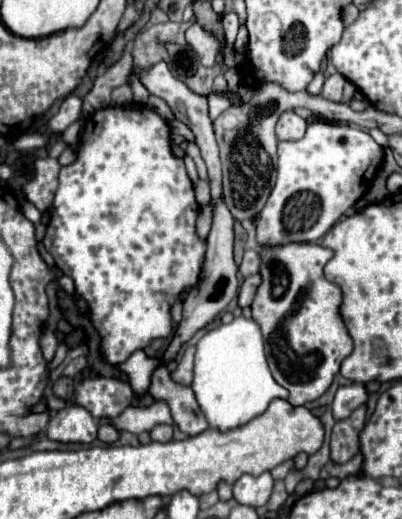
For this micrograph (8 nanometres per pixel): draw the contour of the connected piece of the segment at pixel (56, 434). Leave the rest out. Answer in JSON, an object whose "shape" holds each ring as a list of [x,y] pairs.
{"shape":[[[70,406],[60,410],[50,422],[46,436],[56,442],[80,442],[92,444],[98,434],[98,422],[82,406]]]}

